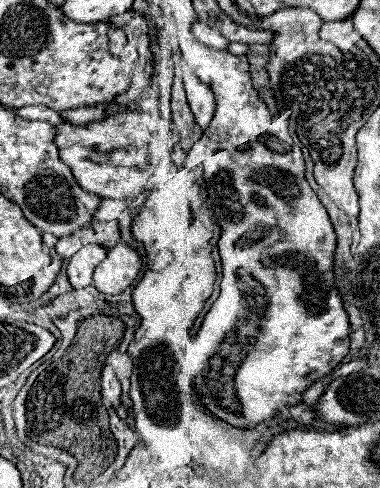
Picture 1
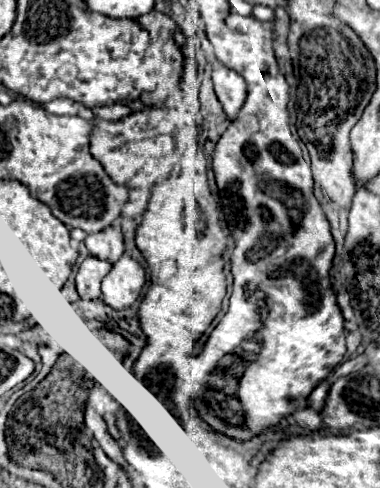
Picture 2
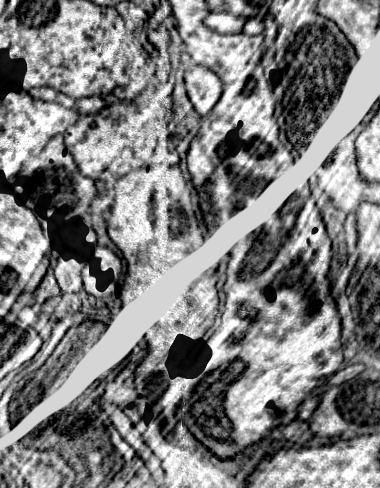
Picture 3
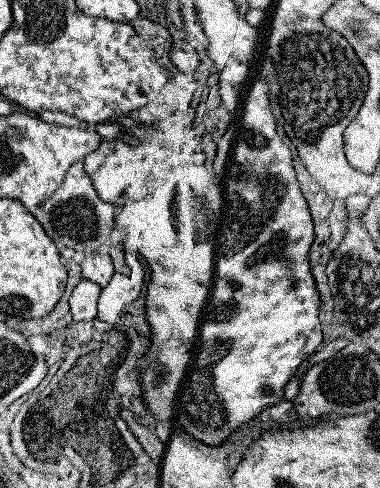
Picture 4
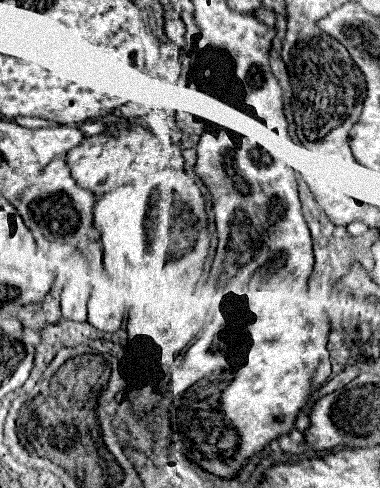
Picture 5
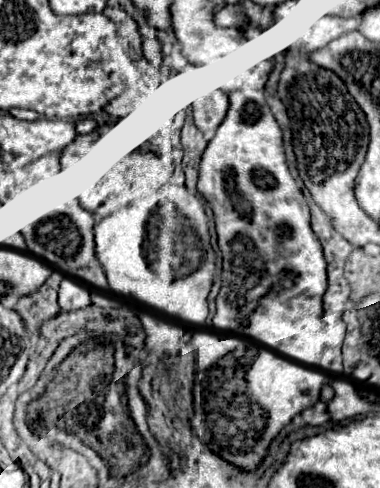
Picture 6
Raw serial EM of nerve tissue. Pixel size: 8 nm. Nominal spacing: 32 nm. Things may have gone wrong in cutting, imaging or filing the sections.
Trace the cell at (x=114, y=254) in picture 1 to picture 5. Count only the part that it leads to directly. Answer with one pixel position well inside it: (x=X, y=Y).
(x=106, y=310)

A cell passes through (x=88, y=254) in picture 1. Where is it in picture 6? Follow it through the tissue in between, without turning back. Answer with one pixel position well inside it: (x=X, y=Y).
(x=74, y=294)

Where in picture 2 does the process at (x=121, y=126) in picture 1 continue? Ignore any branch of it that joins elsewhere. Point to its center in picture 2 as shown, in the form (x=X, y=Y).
(x=144, y=148)

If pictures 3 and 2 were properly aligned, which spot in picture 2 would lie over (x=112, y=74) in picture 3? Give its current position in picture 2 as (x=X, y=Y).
(x=136, y=84)

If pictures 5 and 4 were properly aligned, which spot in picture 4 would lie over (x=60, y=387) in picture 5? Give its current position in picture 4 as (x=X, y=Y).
(x=70, y=390)

